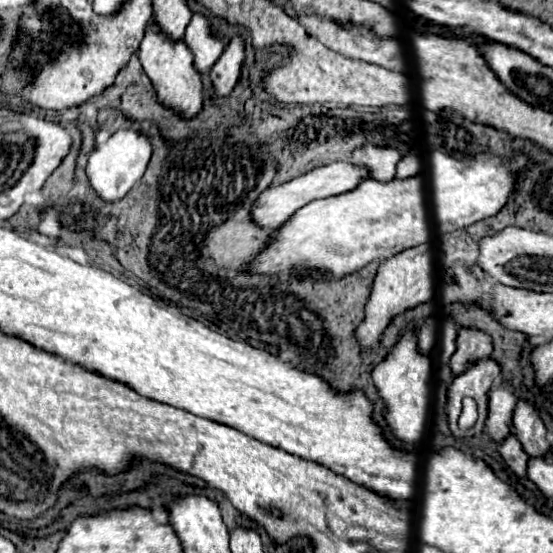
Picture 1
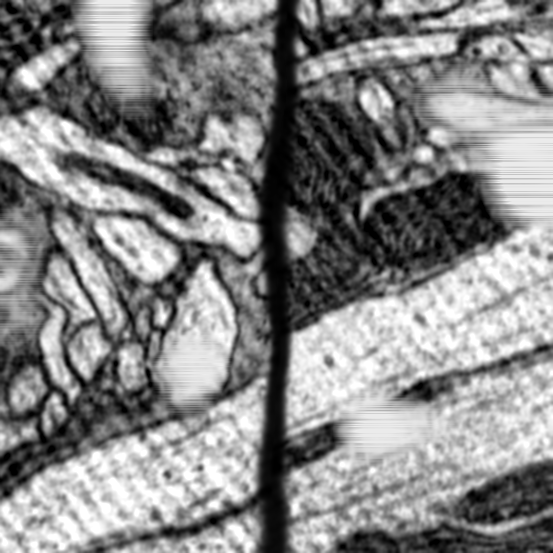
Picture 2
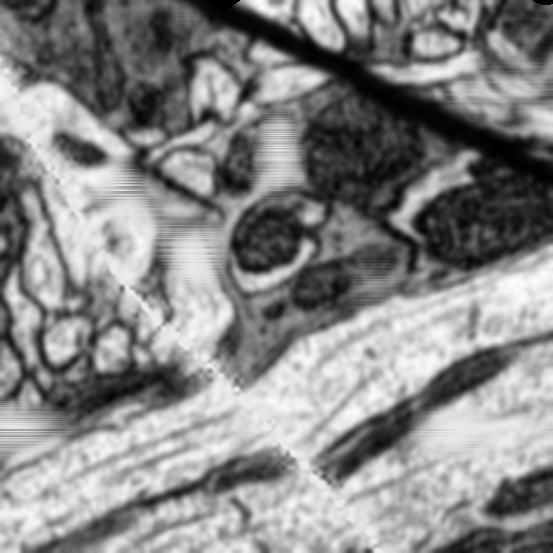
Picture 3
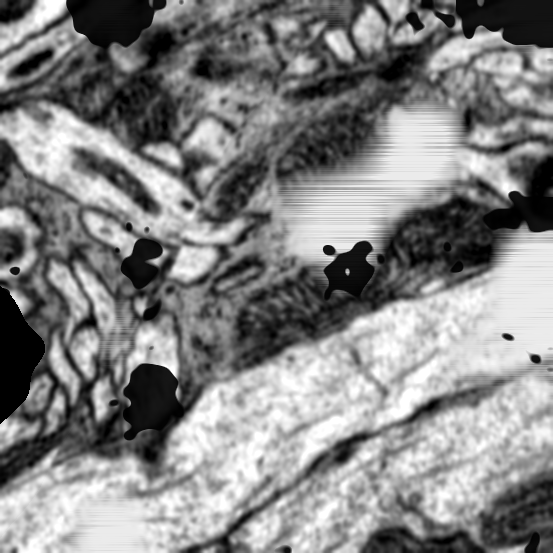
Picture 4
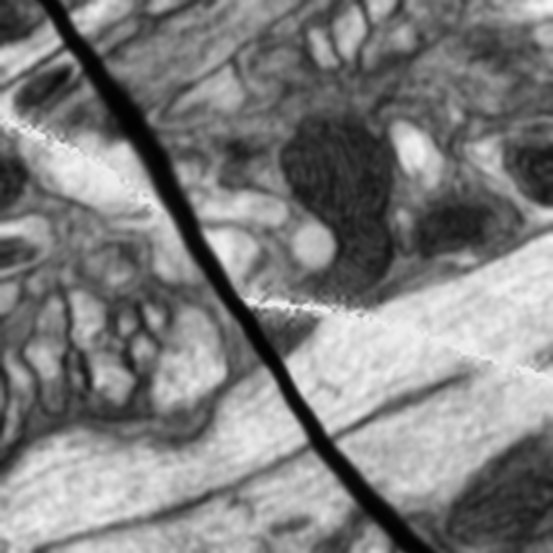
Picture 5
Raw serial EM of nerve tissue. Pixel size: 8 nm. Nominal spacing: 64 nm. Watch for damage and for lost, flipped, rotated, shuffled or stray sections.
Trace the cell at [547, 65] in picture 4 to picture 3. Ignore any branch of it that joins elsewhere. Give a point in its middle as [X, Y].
[518, 89]

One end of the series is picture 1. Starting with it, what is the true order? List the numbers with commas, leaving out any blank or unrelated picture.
1, 5, 4, 2, 3

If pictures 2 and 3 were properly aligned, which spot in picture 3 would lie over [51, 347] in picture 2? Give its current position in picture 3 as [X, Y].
[24, 347]

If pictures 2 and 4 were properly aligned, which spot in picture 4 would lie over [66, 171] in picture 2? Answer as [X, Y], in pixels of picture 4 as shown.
[52, 155]

